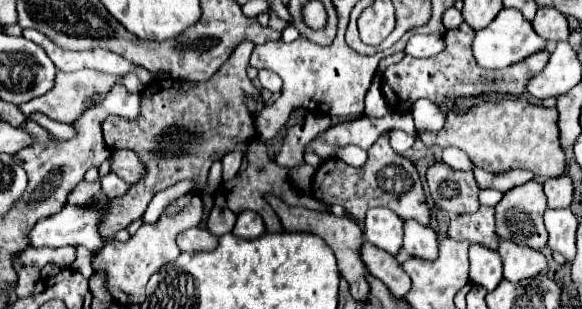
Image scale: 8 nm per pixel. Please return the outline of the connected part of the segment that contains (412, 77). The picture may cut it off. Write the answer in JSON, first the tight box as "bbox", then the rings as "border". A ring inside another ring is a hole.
{"bbox":[383,23,549,113],"border":[[[461,23],[455,29],[447,29],[445,33],[445,49],[433,57],[427,59],[417,59],[411,55],[405,55],[399,63],[389,65],[383,73],[383,95],[387,99],[387,105],[393,111],[407,113],[411,111],[413,103],[417,99],[431,99],[435,105],[443,105],[445,101],[453,101],[457,97],[477,97],[483,93],[507,93],[521,97],[527,91],[527,83],[531,77],[539,75],[547,61],[549,61],[549,51],[543,51],[539,55],[531,55],[529,59],[523,59],[521,63],[515,63],[509,69],[501,71],[485,71],[483,67],[477,67],[473,53],[471,53],[471,41],[475,39],[475,31],[467,25]]]}

